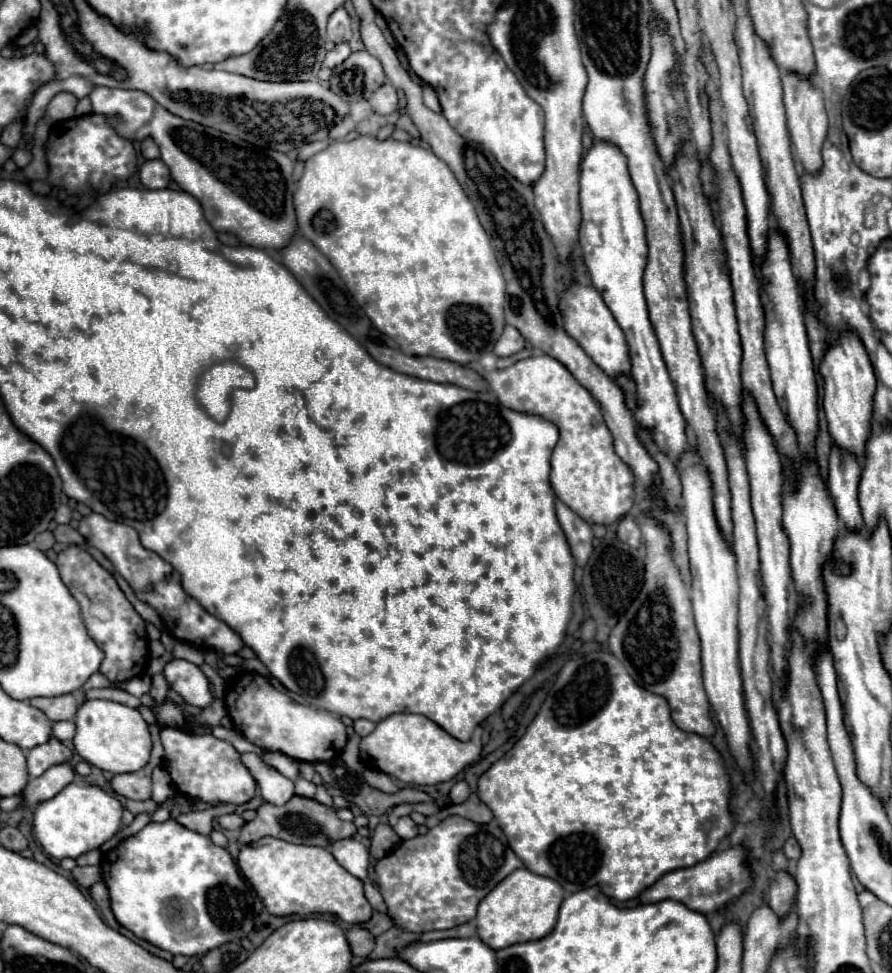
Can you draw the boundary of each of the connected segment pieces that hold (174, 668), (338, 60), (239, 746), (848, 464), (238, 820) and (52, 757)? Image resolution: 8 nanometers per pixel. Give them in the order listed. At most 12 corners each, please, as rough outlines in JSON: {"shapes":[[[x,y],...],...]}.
{"shapes":[[[173,659],[163,675],[185,703],[205,709],[215,697],[197,665]],[[347,43],[335,45],[323,65],[337,67],[351,55]],[[210,728],[215,737],[231,743],[240,754],[261,754],[262,748],[234,729]],[[833,445],[829,493],[847,529],[861,531],[861,463]],[[237,813],[219,817],[225,829],[241,829],[245,819]],[[55,737],[29,749],[27,769],[39,777],[57,763],[71,761]]]}

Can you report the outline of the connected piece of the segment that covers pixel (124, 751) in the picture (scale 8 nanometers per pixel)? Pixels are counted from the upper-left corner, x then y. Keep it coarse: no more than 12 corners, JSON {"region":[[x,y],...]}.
{"region":[[85,701],[75,751],[113,775],[143,769],[149,725],[137,709]]}

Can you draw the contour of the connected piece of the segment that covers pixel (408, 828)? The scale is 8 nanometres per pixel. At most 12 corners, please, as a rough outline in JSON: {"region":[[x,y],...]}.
{"region":[[401,817],[393,829],[401,839],[417,837],[411,817]]}

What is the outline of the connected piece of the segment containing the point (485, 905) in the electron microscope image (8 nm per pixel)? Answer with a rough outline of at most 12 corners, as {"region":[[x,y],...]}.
{"region":[[521,867],[481,899],[495,951],[553,931],[565,891]]}

